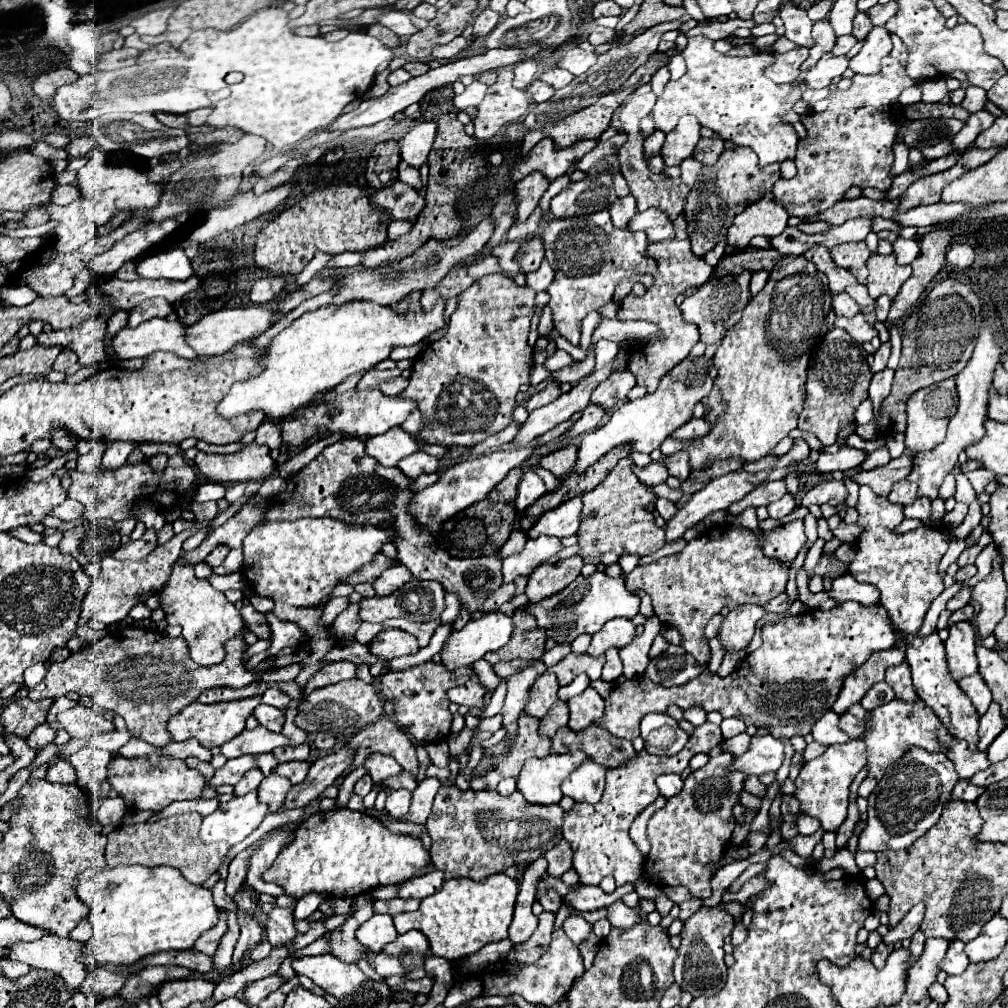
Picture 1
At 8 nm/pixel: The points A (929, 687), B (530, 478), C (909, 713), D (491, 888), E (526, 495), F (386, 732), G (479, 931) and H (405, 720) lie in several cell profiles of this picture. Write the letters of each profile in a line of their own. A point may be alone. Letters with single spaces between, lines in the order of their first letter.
A
B E
C
D G
F
H

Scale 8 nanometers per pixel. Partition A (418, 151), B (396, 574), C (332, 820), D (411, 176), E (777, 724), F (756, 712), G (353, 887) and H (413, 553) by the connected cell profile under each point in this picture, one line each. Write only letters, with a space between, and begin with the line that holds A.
A
B
C G
D
E F
H

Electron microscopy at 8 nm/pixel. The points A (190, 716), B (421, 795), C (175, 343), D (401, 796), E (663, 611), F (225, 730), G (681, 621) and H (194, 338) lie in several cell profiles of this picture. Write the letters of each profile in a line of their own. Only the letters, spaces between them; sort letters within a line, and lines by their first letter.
A F
B
C
D
E G
H

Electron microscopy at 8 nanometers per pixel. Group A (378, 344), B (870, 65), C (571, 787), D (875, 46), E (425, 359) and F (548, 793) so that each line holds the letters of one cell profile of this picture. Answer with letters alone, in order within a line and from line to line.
A
B D
C
E
F

